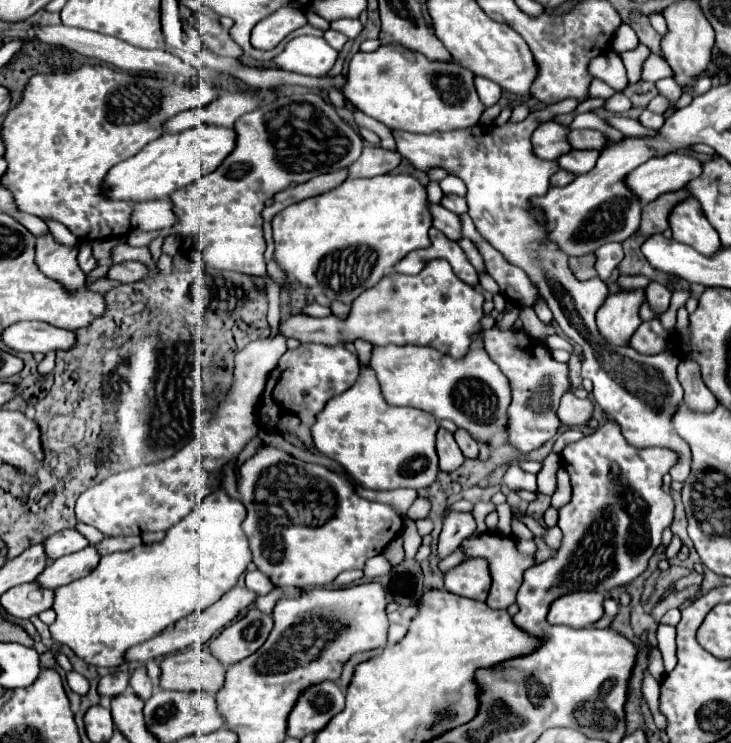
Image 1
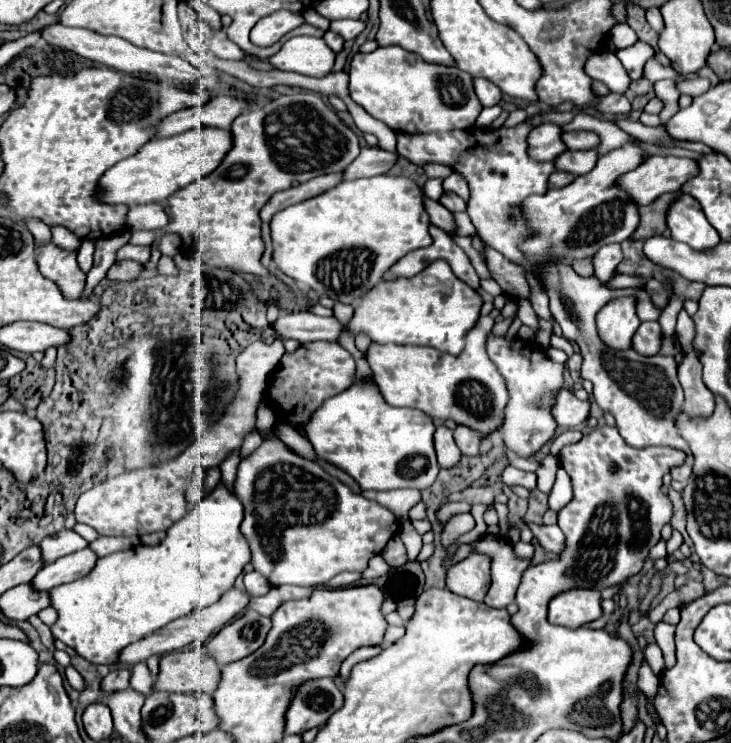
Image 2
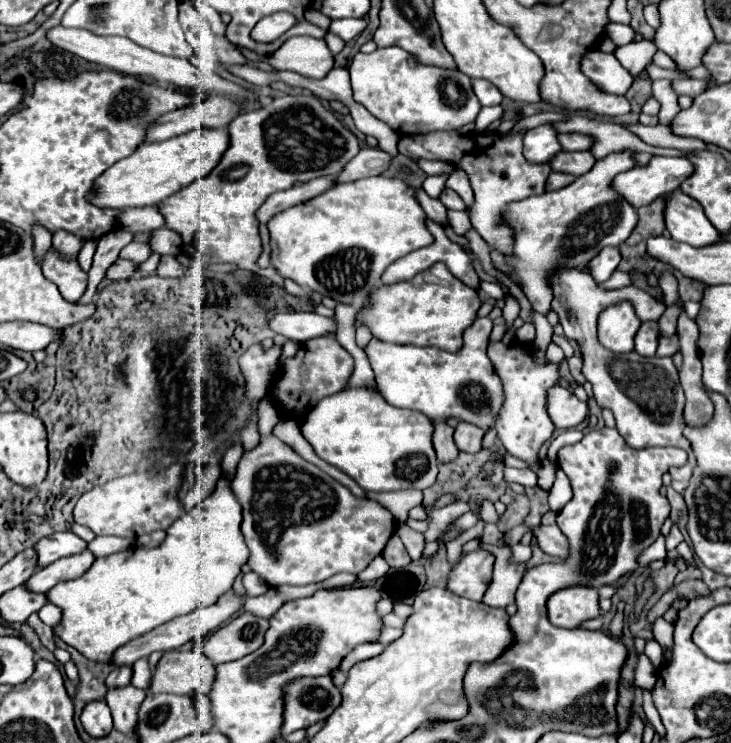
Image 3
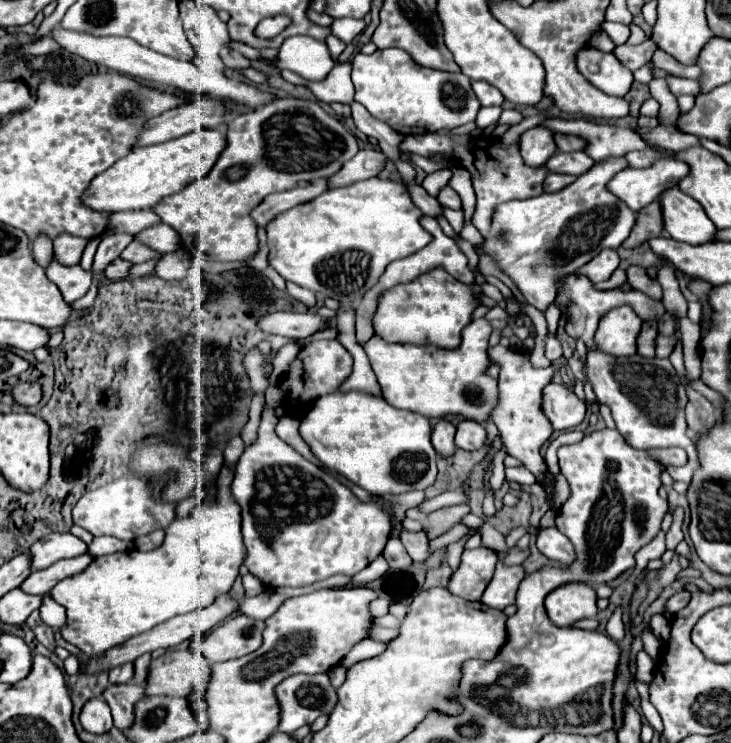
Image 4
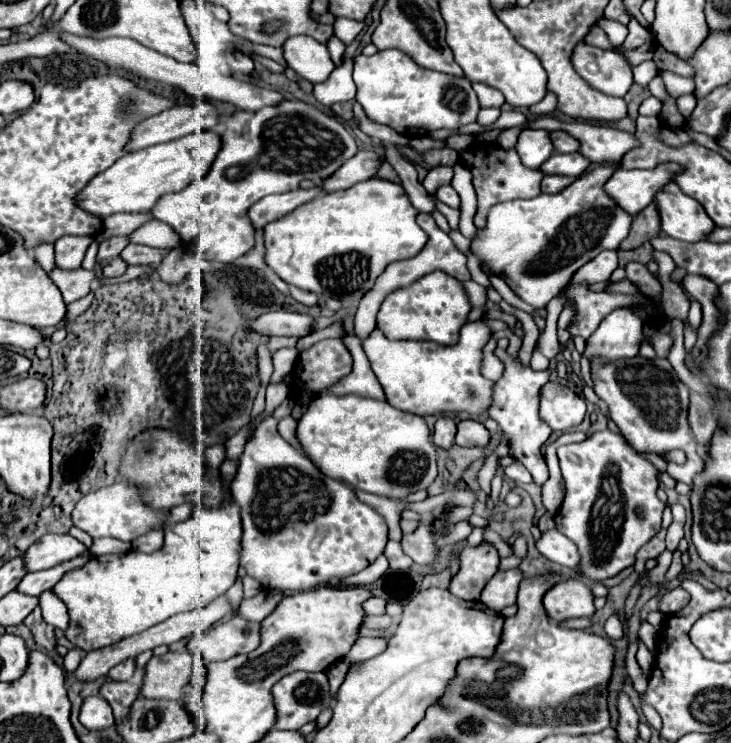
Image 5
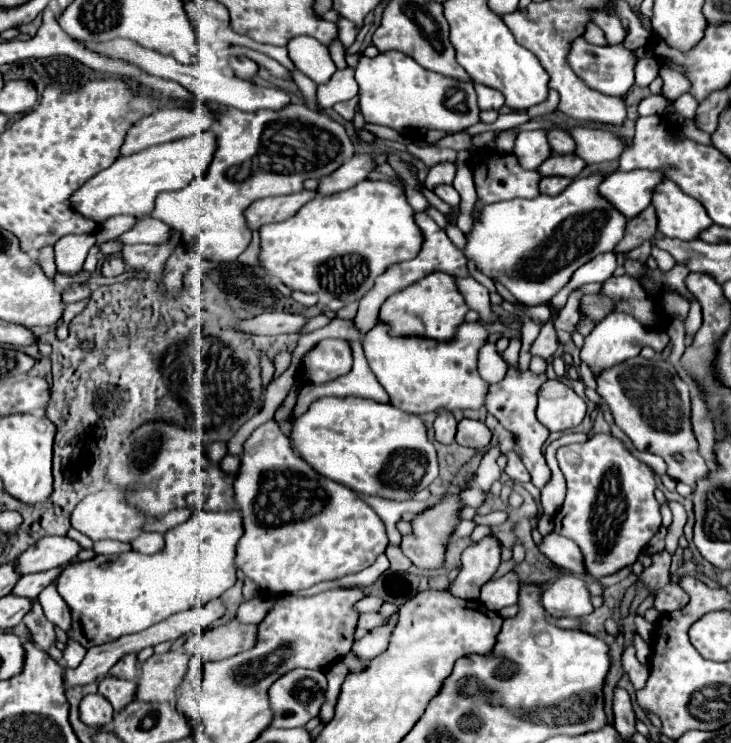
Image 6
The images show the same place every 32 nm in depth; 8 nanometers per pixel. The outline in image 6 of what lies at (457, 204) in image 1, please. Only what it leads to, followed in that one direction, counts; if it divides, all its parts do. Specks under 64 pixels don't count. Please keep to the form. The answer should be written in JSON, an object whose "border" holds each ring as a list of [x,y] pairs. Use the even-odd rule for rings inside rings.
{"border":[[[440,184],[440,186],[436,186],[436,188],[434,188],[434,192],[436,192],[444,202],[448,202],[450,206],[460,204],[460,194],[458,194],[458,192],[456,192],[456,188],[454,188],[454,186],[450,186],[450,184]]]}

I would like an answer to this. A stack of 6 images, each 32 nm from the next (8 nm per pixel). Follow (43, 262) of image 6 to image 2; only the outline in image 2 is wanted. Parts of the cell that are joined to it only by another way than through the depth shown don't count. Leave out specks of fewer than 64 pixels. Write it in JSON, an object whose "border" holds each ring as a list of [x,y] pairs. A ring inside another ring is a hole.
{"border":[[[28,220],[26,224],[28,224],[28,230],[32,232],[32,236],[36,240],[36,248],[40,248],[42,244],[50,242],[50,228],[44,222],[40,222],[40,220]]]}

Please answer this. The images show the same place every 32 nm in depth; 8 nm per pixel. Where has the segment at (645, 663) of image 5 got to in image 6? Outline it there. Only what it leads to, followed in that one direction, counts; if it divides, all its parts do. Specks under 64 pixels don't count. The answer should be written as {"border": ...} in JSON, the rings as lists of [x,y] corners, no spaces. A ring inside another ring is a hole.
{"border":[[[634,632],[634,640],[632,640],[634,648],[636,648],[636,656],[642,664],[648,664],[648,644],[642,640],[642,636],[638,632]]]}

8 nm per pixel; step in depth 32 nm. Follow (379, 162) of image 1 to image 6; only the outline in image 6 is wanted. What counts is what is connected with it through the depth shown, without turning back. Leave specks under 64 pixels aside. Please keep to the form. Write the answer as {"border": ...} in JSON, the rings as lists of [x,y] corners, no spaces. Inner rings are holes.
{"border":[[[358,154],[354,158],[350,158],[344,166],[340,166],[336,172],[324,176],[316,188],[318,196],[330,196],[336,192],[342,192],[346,188],[356,186],[358,182],[362,182],[368,172],[374,170],[374,162],[370,154]]]}

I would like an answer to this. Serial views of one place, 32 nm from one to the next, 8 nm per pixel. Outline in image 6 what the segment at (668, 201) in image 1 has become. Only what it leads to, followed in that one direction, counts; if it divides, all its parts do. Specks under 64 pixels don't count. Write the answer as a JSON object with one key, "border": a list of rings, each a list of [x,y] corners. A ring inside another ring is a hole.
{"border":[[[648,206],[644,212],[640,212],[626,224],[624,238],[616,244],[614,254],[626,254],[632,248],[638,248],[644,240],[652,240],[654,232],[656,232],[656,214],[654,208]]]}

